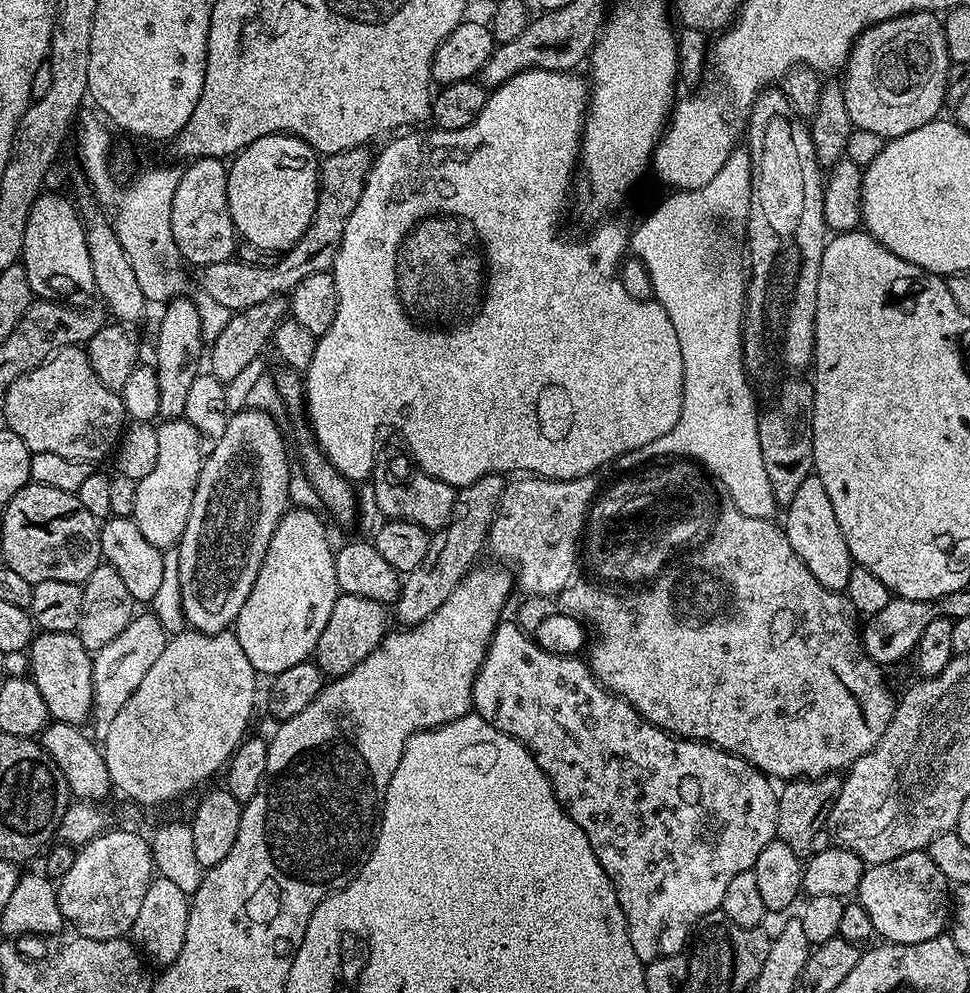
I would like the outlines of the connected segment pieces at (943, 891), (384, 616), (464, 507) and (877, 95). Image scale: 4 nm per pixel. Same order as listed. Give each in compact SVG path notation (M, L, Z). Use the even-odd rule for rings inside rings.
M924 850L907 852L890 862L865 867L858 902L864 907L866 914L870 914L870 922L874 922L875 935L881 936L879 939L889 944L930 942L930 938L945 935L950 924L950 882L946 874L938 870L934 858L930 858Z
M337 595L334 610L330 610L326 630L322 630L314 653L314 662L325 677L344 676L354 670L354 666L358 666L358 662L366 659L375 648L379 648L390 628L388 616L390 620L389 609L370 598Z
M492 473L457 491L446 527L433 533L426 557L403 579L400 596L394 605L395 619L397 616L401 625L420 624L430 614L434 614L453 593L468 569L473 567L476 556L487 545L488 532L497 517L497 507L506 484L507 479L501 473Z
M908 12L868 27L852 47L842 80L853 127L889 140L937 119L945 105L950 64L943 21L937 13Z

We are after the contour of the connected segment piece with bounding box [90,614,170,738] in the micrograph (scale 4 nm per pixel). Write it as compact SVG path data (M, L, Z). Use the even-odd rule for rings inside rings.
M137 614L132 617L130 626L114 638L114 642L106 642L102 650L92 657L92 715L90 725L97 732L97 737L104 737L110 730L110 722L118 715L118 710L126 706L130 694L138 690L142 678L154 666L154 661L162 655L162 650L168 645L170 634L151 614Z

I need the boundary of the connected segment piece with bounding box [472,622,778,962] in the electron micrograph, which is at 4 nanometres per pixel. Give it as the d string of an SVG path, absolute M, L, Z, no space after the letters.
M501 622L496 625L496 629L490 638L488 649L484 655L484 661L476 675L474 690L472 691L472 707L475 715L482 717L486 722L490 722L498 730L505 732L507 736L513 736L515 740L520 741L520 743L528 749L528 753L532 755L534 762L538 762L542 774L546 774L546 778L550 782L550 786L554 790L558 802L564 808L564 813L566 813L574 822L578 822L578 826L582 826L582 830L586 834L586 838L590 842L590 846L594 850L598 862L602 866L602 870L606 870L606 874L610 879L612 879L612 885L618 894L618 902L622 906L624 917L628 923L628 933L630 934L630 942L634 946L634 954L638 954L640 960L651 962L653 960L660 960L663 956L673 956L674 954L681 952L686 947L690 939L690 933L693 929L703 921L705 916L708 916L710 913L715 912L720 908L722 898L726 898L726 886L730 886L730 881L732 881L737 874L752 871L753 866L758 862L758 854L762 854L762 850L766 850L766 846L770 841L776 839L776 815L778 814L778 802L776 801L776 798L778 792L775 787L772 789L773 781L765 776L759 768L754 767L753 764L749 764L748 761L744 760L741 756L736 756L732 752L725 752L724 749L718 748L714 744L706 744L703 740L683 740L680 736L671 735L666 730L654 726L649 720L640 716L638 710L634 710L634 706L630 706L630 702L626 702L623 696L615 696L613 692L609 692L607 688L600 685L595 676L592 675L591 667L589 667L585 661L583 664L583 662L580 661L580 658L577 658L575 655L559 656L558 654L548 653L542 648L542 646L536 644L533 637L529 635L529 633L524 632L516 622L511 622L511 624Z

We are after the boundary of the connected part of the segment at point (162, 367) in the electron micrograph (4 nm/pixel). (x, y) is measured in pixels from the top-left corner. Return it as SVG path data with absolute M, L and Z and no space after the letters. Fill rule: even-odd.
M188 298L173 299L163 309L164 317L161 318L160 329L156 332L154 371L158 378L158 413L164 420L183 417L190 385L201 371L202 357L206 352L204 324L200 321L200 312L190 301L184 299Z

